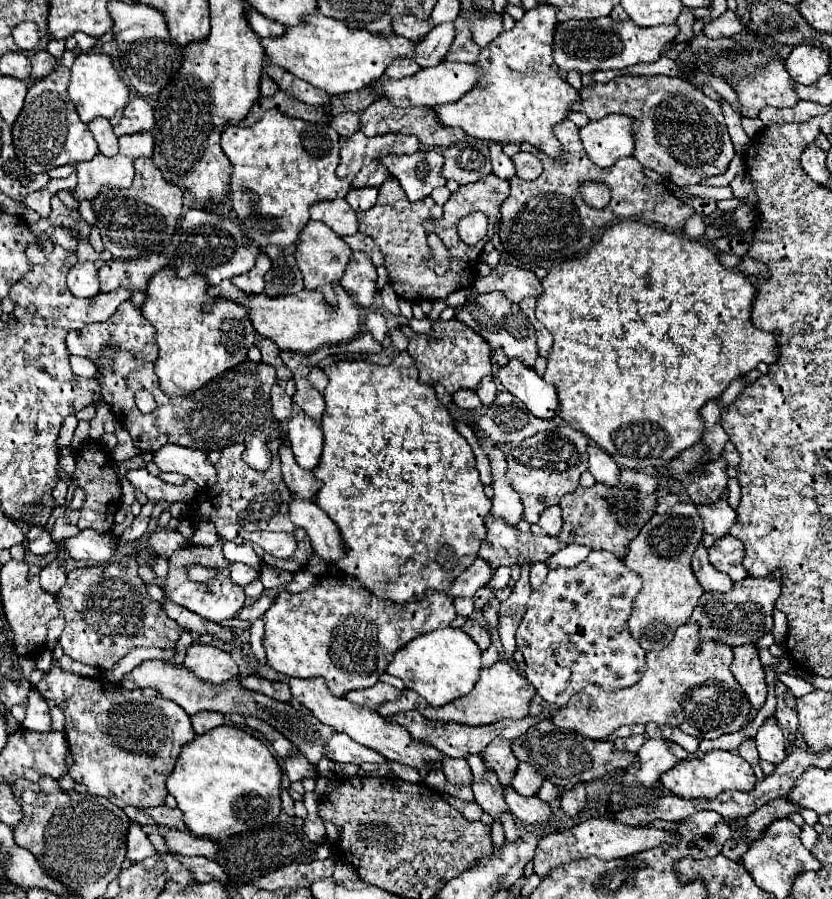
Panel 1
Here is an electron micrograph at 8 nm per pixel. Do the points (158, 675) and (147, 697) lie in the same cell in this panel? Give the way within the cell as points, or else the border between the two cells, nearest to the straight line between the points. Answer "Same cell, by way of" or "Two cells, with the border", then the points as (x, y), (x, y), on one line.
Two cells, with the border (120, 684), (128, 690), (155, 688), (164, 698), (173, 700), (178, 706), (181, 706), (186, 711), (186, 714), (189, 714), (191, 717)

